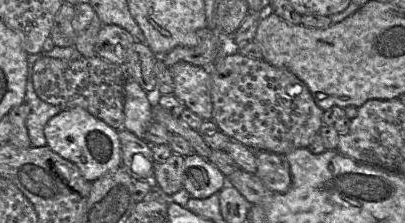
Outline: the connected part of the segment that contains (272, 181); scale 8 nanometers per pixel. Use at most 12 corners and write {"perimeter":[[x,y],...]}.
{"perimeter":[[255,151],[255,175],[274,193],[292,184],[285,155]]}

